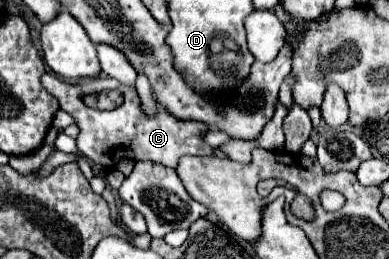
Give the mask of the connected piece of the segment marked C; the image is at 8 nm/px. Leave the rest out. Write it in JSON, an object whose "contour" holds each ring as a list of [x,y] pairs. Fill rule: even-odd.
{"contour":[[[46,73],[42,77],[42,85],[46,87],[48,93],[52,93],[60,101],[60,109],[66,111],[68,115],[72,115],[76,125],[80,127],[80,133],[76,137],[78,151],[104,171],[112,169],[120,159],[152,161],[152,163],[160,163],[164,167],[176,169],[178,159],[182,155],[214,155],[216,153],[216,149],[204,141],[204,133],[210,129],[206,123],[178,119],[162,107],[158,109],[158,113],[154,117],[148,117],[142,111],[142,101],[140,101],[136,89],[130,85],[120,85],[120,81],[112,81],[112,77],[66,81],[54,73]],[[106,89],[122,91],[124,105],[114,111],[100,111],[100,109],[86,107],[80,101],[80,95],[84,95],[84,93],[98,93],[98,91],[106,91]]]}

